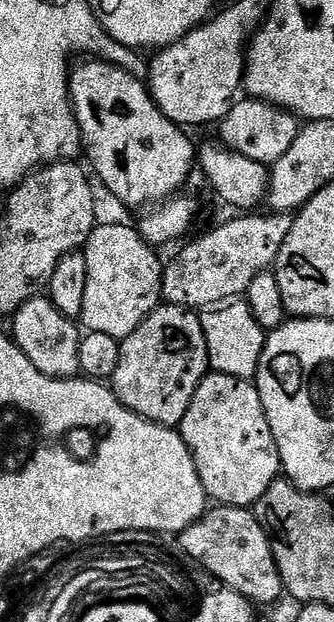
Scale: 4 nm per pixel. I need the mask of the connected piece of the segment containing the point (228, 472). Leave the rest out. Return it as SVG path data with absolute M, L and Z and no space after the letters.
M211 372L204 376L193 394L193 402L189 402L189 410L181 425L181 435L187 443L187 449L191 451L191 457L195 459L197 474L208 497L220 505L250 509L263 497L265 490L269 490L271 483L280 479L277 442L273 438L273 430L269 430L265 406L261 406L261 394L252 381L233 378L220 372Z

